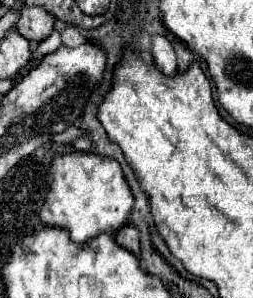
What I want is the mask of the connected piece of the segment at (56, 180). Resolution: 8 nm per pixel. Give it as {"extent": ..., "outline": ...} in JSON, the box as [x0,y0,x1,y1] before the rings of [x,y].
{"extent":[39,153,133,243],"outline":[[[97,153],[57,155],[51,165],[51,189],[39,213],[45,227],[63,229],[73,243],[85,243],[101,233],[119,231],[133,211],[133,193],[125,183],[121,165]]]}

